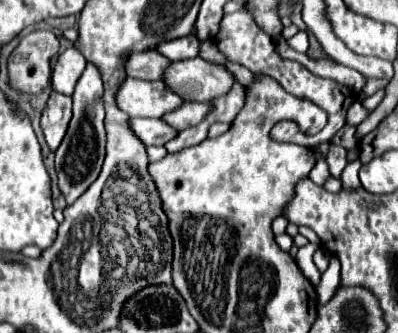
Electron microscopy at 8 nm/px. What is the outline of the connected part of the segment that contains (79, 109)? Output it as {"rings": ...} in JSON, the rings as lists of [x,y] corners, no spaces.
{"rings":[[[92,63],[86,65],[82,77],[78,79],[72,99],[74,99],[74,117],[70,121],[66,137],[56,149],[58,187],[66,197],[68,205],[72,205],[96,181],[104,161],[106,131],[104,131],[104,107],[102,107],[102,79]]]}

